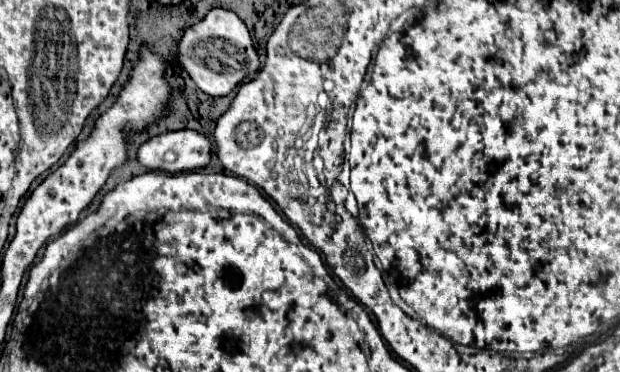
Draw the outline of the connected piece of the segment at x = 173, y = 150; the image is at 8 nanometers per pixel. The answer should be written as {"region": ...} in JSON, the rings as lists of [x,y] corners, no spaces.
{"region":[[[192,129],[168,131],[144,141],[136,159],[146,169],[166,173],[194,171],[210,163],[210,141]]]}

